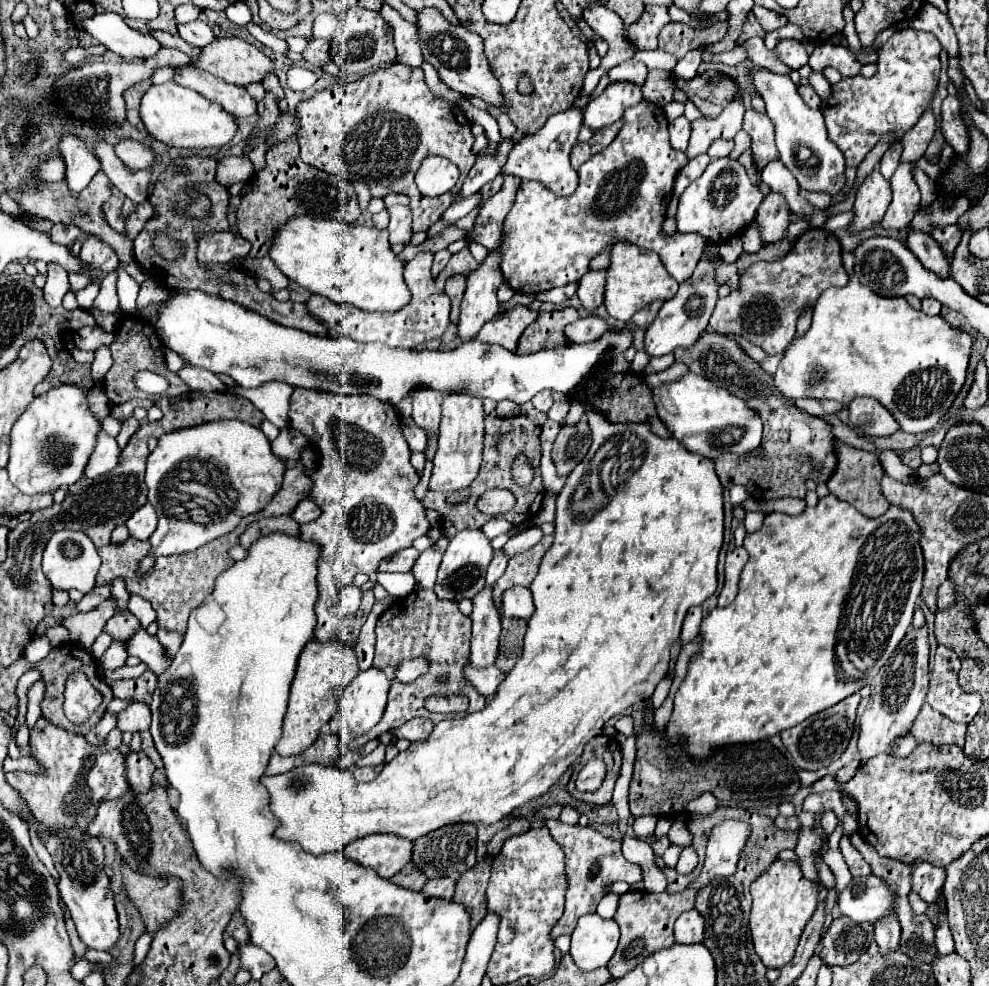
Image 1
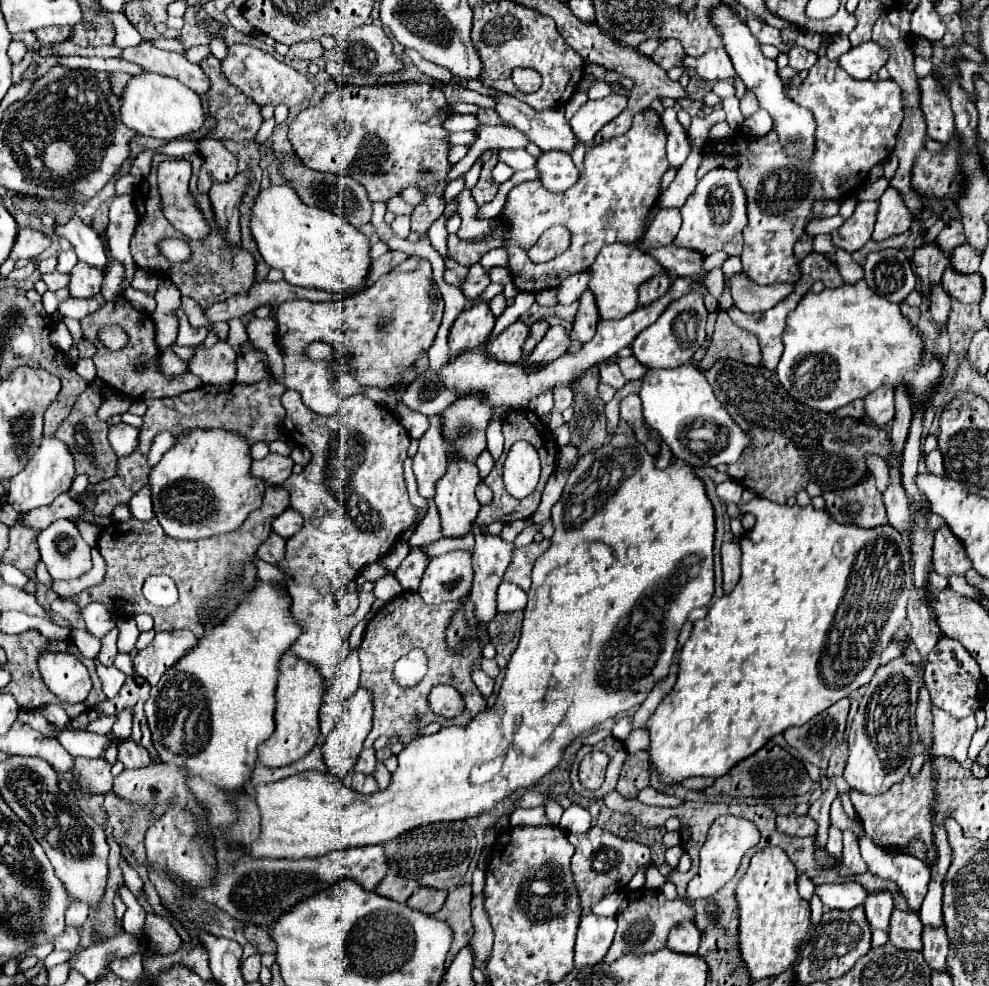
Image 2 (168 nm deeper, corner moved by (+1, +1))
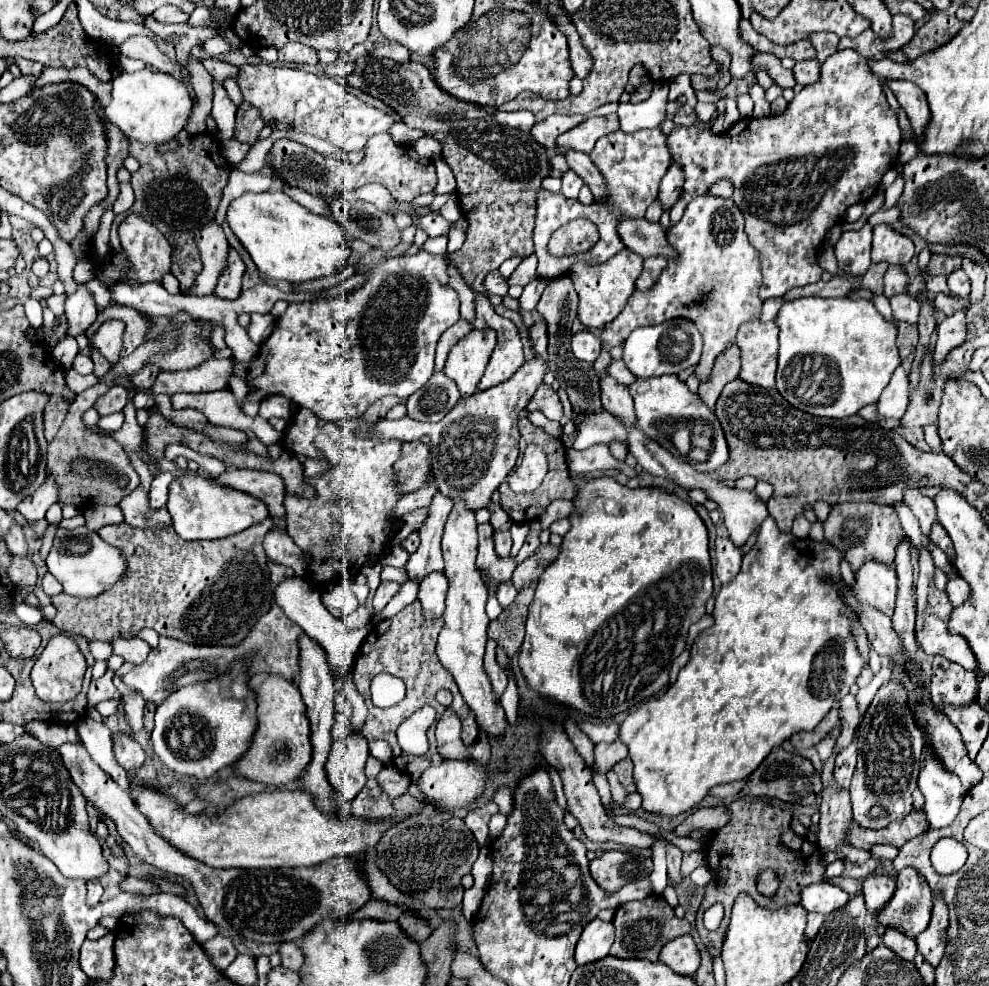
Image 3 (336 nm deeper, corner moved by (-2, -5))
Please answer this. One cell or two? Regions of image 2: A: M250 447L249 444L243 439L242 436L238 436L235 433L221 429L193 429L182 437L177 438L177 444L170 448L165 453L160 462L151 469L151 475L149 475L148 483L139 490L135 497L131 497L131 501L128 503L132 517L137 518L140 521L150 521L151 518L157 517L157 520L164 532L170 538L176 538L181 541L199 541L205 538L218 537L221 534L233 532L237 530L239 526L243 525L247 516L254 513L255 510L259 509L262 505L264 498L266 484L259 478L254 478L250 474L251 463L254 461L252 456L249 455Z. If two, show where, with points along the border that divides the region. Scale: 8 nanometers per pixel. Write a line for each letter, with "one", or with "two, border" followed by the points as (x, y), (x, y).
A: two, border (148, 483), (151, 491), (154, 516)

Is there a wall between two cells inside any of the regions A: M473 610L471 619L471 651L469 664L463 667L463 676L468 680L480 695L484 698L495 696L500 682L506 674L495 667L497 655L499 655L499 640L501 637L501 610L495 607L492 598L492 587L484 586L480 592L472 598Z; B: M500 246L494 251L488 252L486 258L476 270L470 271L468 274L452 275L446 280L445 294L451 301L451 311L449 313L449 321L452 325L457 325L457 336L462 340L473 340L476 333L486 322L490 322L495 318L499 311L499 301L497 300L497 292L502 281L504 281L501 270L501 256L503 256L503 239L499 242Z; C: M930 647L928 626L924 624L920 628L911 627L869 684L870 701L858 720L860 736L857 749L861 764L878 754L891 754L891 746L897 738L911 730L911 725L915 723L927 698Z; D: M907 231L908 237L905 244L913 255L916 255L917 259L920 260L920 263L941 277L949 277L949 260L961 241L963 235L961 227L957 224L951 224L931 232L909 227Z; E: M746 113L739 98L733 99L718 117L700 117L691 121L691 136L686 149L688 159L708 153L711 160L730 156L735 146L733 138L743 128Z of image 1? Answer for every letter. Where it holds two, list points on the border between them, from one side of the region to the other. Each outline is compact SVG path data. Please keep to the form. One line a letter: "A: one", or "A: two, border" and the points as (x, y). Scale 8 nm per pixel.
A: two, border (468, 664), (476, 668), (494, 666)
B: two, border (466, 274), (461, 299), (457, 324)
C: one
D: two, border (931, 232), (933, 239), (949, 258)
E: two, border (731, 141), (727, 138), (718, 137), (707, 147), (707, 152)

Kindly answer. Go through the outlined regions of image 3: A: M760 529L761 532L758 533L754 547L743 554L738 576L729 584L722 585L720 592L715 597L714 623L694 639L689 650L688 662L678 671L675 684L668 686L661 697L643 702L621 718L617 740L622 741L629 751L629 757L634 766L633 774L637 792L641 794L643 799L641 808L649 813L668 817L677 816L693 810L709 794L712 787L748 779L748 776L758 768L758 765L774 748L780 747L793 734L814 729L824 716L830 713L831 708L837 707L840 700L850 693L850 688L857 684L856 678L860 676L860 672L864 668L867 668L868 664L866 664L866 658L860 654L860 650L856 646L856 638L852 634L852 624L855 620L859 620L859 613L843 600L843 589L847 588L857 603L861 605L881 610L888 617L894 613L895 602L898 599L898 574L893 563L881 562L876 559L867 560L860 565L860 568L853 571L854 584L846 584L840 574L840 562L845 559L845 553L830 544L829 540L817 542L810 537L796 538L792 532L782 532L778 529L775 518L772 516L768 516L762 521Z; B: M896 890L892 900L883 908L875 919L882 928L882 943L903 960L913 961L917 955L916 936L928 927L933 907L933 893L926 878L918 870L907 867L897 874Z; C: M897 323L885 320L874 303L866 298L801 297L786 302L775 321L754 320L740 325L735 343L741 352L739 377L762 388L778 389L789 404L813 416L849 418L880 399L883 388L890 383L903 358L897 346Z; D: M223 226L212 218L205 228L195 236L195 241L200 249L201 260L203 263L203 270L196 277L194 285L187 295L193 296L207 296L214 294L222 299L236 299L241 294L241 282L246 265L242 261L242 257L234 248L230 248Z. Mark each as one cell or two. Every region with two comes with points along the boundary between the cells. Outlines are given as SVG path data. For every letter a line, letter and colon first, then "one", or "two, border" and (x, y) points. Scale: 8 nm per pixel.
A: one
B: two, border (883, 929), (886, 926), (897, 927), (914, 939)
C: two, border (775, 321), (778, 327), (775, 386)
D: two, border (228, 246), (226, 264), (217, 278), (214, 293)

